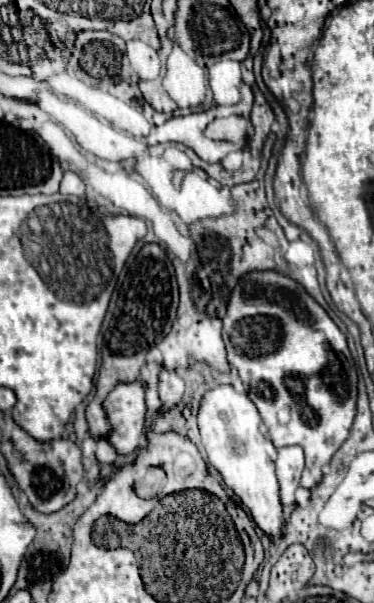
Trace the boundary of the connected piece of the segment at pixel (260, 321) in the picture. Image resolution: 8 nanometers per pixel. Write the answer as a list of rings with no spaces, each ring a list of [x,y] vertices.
[[[261,271],[247,273],[237,283],[237,289],[233,289],[227,315],[223,319],[223,341],[227,345],[229,365],[239,373],[241,381],[247,383],[249,399],[259,409],[273,445],[301,445],[305,451],[301,485],[307,489],[315,487],[323,477],[323,465],[331,461],[333,453],[349,437],[355,417],[357,371],[345,335],[297,281],[277,271]]]

